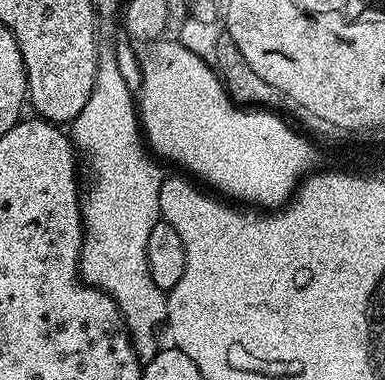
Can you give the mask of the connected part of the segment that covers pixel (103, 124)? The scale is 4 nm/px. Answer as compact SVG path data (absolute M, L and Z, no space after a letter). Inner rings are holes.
M102 48L100 52L98 52L97 70L95 71L95 87L91 91L87 103L83 103L83 111L79 111L79 115L71 122L71 129L73 129L73 133L71 132L71 140L74 146L83 154L84 168L85 165L89 168L89 177L93 180L89 185L89 189L87 185L81 199L81 227L85 230L85 234L81 240L81 256L79 258L81 279L85 284L90 285L92 289L103 290L103 292L119 307L119 311L125 317L125 325L129 328L129 337L133 341L133 349L136 351L138 358L140 358L142 362L146 362L157 354L159 348L159 342L157 342L157 328L159 328L160 325L162 328L162 326L166 324L165 303L167 300L167 293L166 290L155 287L155 279L151 279L151 267L147 267L147 238L151 236L151 227L155 227L155 223L162 220L161 208L159 207L159 191L161 190L163 172L161 173L160 167L156 165L158 162L147 152L147 145L143 140L143 130L139 124L139 109L135 104L134 90L133 93L129 90L129 81L125 78L125 73L121 70L121 65L117 62L116 55L109 49Z

